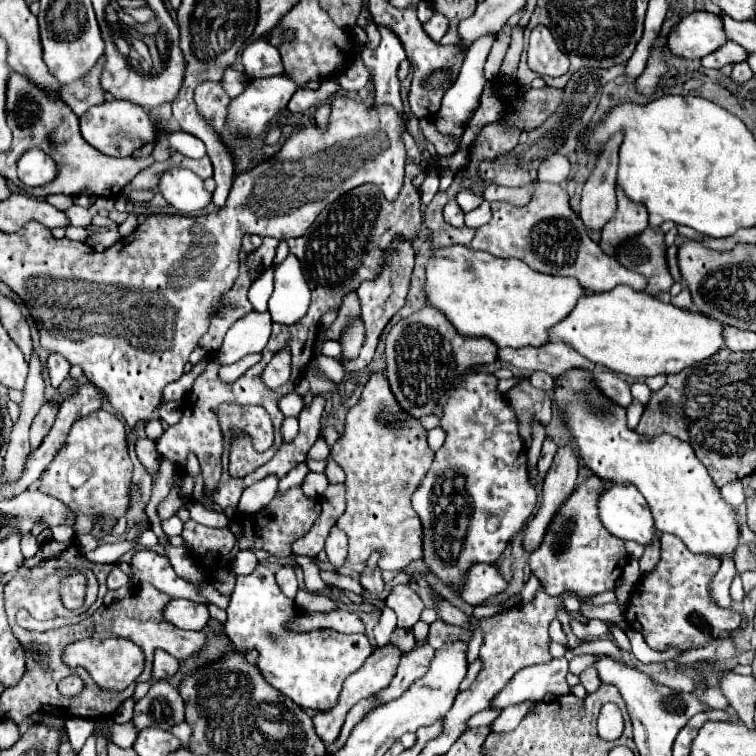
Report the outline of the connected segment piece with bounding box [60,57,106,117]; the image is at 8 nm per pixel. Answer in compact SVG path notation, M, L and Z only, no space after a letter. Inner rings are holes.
M100 57L94 69L84 77L82 83L72 83L60 89L60 97L68 101L72 111L80 117L84 111L90 109L90 105L100 105L104 97L104 89L100 85L100 73L104 69L104 59Z

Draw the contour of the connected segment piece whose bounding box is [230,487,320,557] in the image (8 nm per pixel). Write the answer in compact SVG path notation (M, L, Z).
M300 487L288 489L286 493L276 495L266 509L262 509L256 515L246 515L234 523L230 523L232 533L240 539L240 549L264 549L274 557L288 557L292 553L290 545L292 541L304 537L316 519L320 517L320 501L314 497L306 497Z

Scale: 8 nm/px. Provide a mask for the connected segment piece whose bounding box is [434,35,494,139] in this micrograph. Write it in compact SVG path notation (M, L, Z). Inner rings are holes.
M484 35L478 41L474 41L468 51L466 51L466 59L462 63L462 69L458 73L458 79L452 83L452 87L446 91L446 95L442 97L442 107L434 117L434 125L436 129L444 135L444 137L452 137L452 139L462 139L464 131L470 125L470 119L474 117L474 111L480 107L480 99L482 99L482 91L486 85L486 77L484 77L484 63L486 57L490 53L490 47L494 43L494 35Z

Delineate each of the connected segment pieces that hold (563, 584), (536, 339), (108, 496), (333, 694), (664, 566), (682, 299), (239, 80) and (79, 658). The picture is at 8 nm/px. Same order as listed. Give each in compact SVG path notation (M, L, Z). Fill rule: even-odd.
M590 477L584 485L576 487L572 497L560 507L552 519L542 545L530 553L530 569L544 585L548 595L560 595L564 591L576 591L578 595L594 595L612 591L622 577L622 569L628 561L624 541L610 535L598 517L596 499L602 489L600 477Z
M464 245L440 247L432 253L426 265L424 299L428 305L436 307L464 337L486 337L498 347L526 347L544 345L548 341L548 329L562 321L576 305L578 297L586 291L574 277L554 277L536 273L520 259L498 259L484 251L474 251Z
M100 409L80 417L72 425L64 447L40 477L40 491L64 501L76 511L76 525L80 525L80 531L88 533L98 515L124 515L132 471L134 465L128 453L124 423L116 415Z
M258 565L250 575L238 575L230 605L226 609L228 619L224 623L224 633L238 649L260 651L258 667L272 687L304 709L324 711L336 705L344 679L364 665L372 647L366 635L344 635L334 629L290 633L286 629L286 621L296 611L294 601L284 597L278 589L274 573L268 567ZM282 663L288 665L282 669Z
M664 533L662 553L656 569L652 569L648 577L642 577L630 597L628 609L624 613L626 625L634 631L640 631L652 649L664 649L668 645L692 649L706 645L720 633L734 631L742 623L740 613L718 607L710 597L710 583L720 566L718 557L692 553L674 535Z
M684 285L684 289L680 291L680 295L672 297L672 305L680 307L680 309L692 309L692 299L690 299L690 291L688 291L688 287L686 287L686 285Z
M228 67L228 69L224 71L224 77L222 77L218 83L222 85L222 88L230 97L238 97L240 89L244 89L244 87L246 87L248 79L246 79L246 75L244 75L244 73L240 73L240 71L236 71L236 69Z
M84 639L66 647L64 663L70 667L86 667L96 685L106 685L108 689L126 689L142 673L144 653L128 639Z

